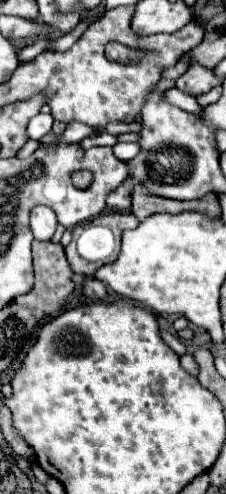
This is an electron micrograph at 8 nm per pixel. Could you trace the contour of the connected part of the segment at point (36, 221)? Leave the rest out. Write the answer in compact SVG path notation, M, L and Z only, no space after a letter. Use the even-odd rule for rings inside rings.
M35 206L31 210L31 230L35 240L51 240L57 228L57 216L47 206Z

